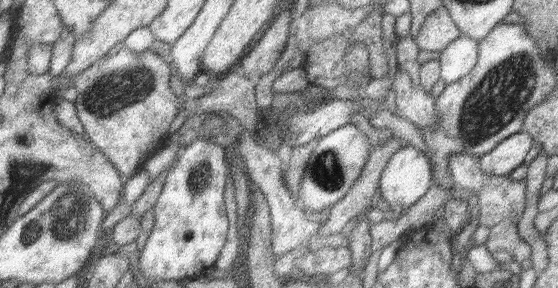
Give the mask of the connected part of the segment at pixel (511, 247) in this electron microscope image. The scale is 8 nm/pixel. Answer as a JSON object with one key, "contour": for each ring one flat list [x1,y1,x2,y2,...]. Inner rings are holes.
{"contour":[[505,218,499,224,495,224,491,228,491,234,489,234,485,246,491,254,495,250,507,250,513,254,513,260,517,260,521,264,527,264,531,258,531,248,519,238,517,222,513,222,513,218]]}

